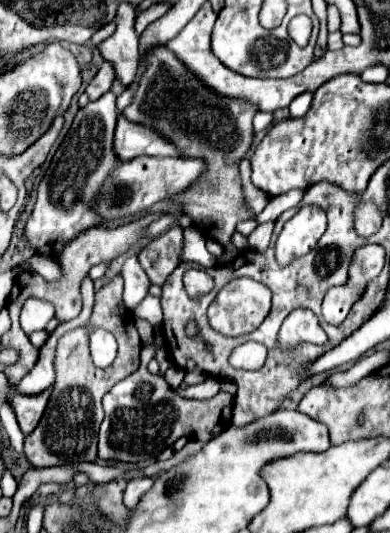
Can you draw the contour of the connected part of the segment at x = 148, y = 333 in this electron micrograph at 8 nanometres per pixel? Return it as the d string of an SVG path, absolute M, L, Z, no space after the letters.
M136 318L136 320L134 320L134 326L136 326L136 330L138 330L138 334L140 334L144 346L148 346L148 344L154 342L154 328L150 322Z

